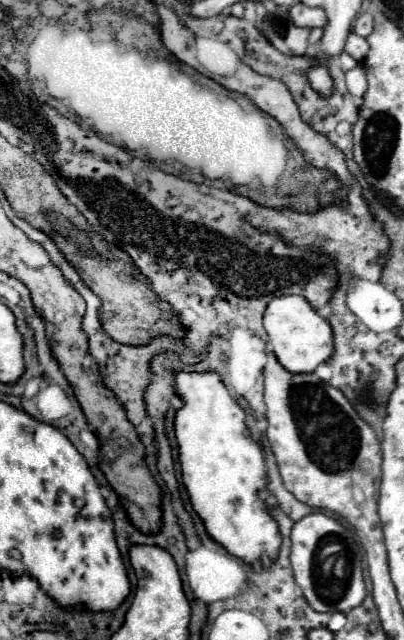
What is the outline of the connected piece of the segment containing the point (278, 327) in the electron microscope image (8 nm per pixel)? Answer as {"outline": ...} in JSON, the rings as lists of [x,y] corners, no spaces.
{"outline":[[[299,295],[275,297],[267,305],[263,325],[265,325],[265,331],[269,335],[269,343],[273,345],[275,357],[293,375],[297,375],[297,373],[313,373],[317,369],[317,365],[325,363],[333,353],[333,329],[331,329],[329,321],[323,319]]]}

